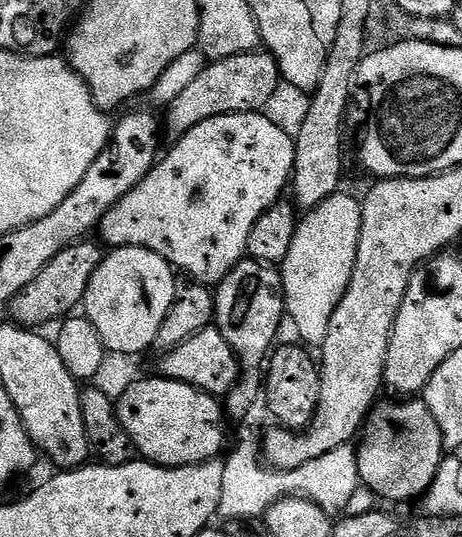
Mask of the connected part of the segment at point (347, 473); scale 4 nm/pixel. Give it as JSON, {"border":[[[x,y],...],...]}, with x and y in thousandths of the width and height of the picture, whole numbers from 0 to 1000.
{"border":[[[526,819],[517,827],[517,842],[509,842],[487,857],[487,898],[483,899],[481,959],[500,968],[543,968],[550,961],[576,963],[602,931],[615,924],[649,924],[677,933],[695,950],[712,957],[749,955],[755,927],[764,912],[781,907],[773,875],[773,840],[760,827],[729,831],[729,838],[712,838],[712,845],[695,845],[695,853],[677,853],[677,860],[660,860],[660,868],[643,868],[643,875],[604,877],[574,862],[565,847],[565,827],[554,819]]]}

